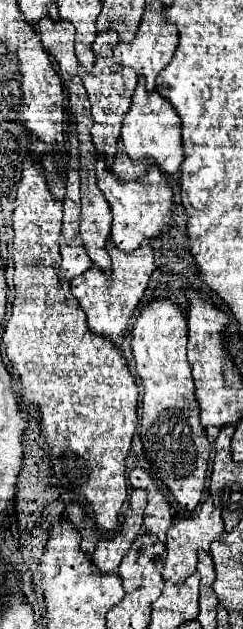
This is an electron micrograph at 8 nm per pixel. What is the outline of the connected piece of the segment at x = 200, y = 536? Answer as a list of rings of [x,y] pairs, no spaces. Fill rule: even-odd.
[[[211,497],[193,513],[187,515],[177,515],[173,519],[173,525],[167,533],[167,561],[165,561],[165,569],[163,569],[163,579],[171,581],[175,585],[181,585],[193,571],[197,565],[197,551],[209,551],[209,545],[213,539],[217,539],[223,533],[223,519],[219,509],[213,505]]]

